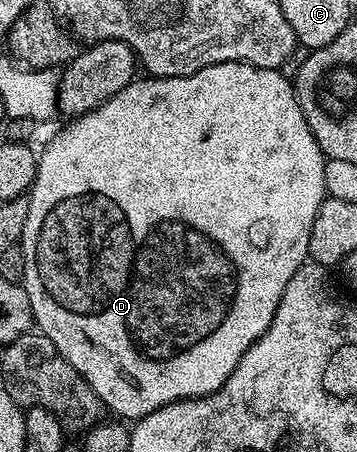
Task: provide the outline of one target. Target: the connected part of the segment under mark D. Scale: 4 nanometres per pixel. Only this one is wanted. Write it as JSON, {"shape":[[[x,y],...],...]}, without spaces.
{"shape":[[[212,63],[211,66],[199,69],[193,75],[144,77],[145,79],[137,77],[94,111],[87,111],[83,115],[76,116],[72,121],[66,122],[69,124],[46,145],[45,152],[43,150],[40,152],[37,161],[37,175],[33,178],[33,185],[27,192],[29,196],[27,225],[23,225],[23,237],[19,244],[25,262],[23,286],[31,301],[33,322],[36,330],[48,337],[55,345],[55,349],[59,349],[62,357],[85,378],[87,385],[91,385],[91,389],[95,389],[95,393],[106,408],[110,412],[114,411],[117,414],[114,416],[120,417],[122,420],[136,421],[155,413],[155,409],[166,407],[180,399],[200,399],[203,395],[218,391],[227,381],[227,377],[231,377],[235,365],[239,365],[245,350],[269,328],[271,317],[275,317],[275,309],[283,297],[283,289],[287,289],[287,281],[291,281],[291,277],[295,277],[299,265],[303,265],[309,259],[311,225],[315,221],[315,213],[319,213],[319,205],[327,197],[325,190],[327,157],[319,149],[319,145],[303,117],[292,82],[288,78],[285,80],[281,74],[280,70],[272,67],[256,67],[250,63]]]}

